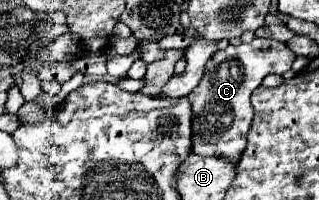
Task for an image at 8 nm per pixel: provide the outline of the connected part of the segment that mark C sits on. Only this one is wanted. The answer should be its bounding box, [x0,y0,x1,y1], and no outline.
[187,37,295,161]

